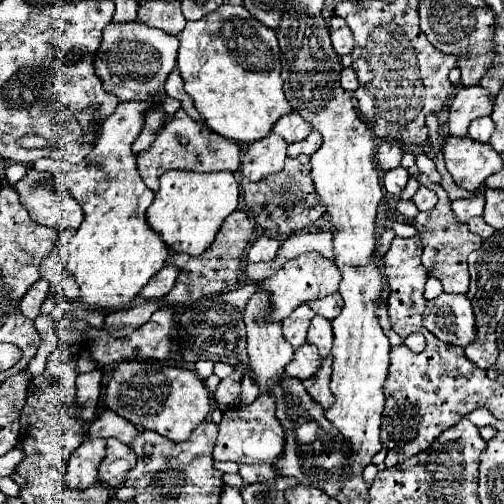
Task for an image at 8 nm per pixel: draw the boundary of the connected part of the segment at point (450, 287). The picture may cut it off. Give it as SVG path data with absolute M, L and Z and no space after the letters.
M423 173L417 175L417 179L421 181L421 185L433 189L439 197L439 203L433 211L419 212L415 217L417 223L423 223L427 227L427 231L423 233L423 241L425 241L425 251L423 251L423 265L429 271L431 277L439 279L443 285L443 291L447 293L467 293L469 287L469 269L467 269L467 257L471 251L481 247L481 237L469 233L467 225L457 223L457 219L451 211L451 201L447 197L447 191L439 185L439 183L431 183Z

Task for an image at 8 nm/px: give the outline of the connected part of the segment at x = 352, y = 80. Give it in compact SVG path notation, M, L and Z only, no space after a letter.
M351 67L341 71L341 85L343 85L343 89L347 89L347 91L355 91L355 89L359 87L359 81L357 81L357 73L355 73Z

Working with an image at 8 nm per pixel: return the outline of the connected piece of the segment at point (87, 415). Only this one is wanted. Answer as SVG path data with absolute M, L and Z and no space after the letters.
M91 371L91 373L81 373L77 377L77 403L81 405L81 419L85 423L93 421L97 401L101 393L101 371Z

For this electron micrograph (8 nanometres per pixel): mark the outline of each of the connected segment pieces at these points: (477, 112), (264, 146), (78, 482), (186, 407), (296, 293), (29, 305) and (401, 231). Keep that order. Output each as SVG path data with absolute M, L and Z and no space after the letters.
M461 87L449 109L449 135L465 137L469 123L477 117L491 115L491 111L493 101L485 87Z
M273 133L263 141L251 143L243 155L241 175L251 181L259 181L271 173L281 171L283 161L287 157L285 149L287 149L287 141Z
M85 439L75 451L69 461L67 485L71 489L87 489L89 485L97 483L97 469L101 459L105 457L105 439Z
M155 361L117 363L105 387L105 405L139 429L151 429L175 443L185 441L189 433L209 417L211 411L209 391L197 379L194 371Z
M303 253L295 259L289 259L275 275L261 281L261 287L271 291L271 299L273 299L273 311L269 315L271 321L281 321L283 317L291 315L293 309L299 307L301 303L309 303L313 299L335 293L339 287L339 281L341 281L341 273L337 265L319 253Z
M45 279L35 281L35 283L31 285L31 289L25 293L25 297L21 299L19 309L21 309L21 313L23 313L25 317L35 319L35 317L41 313L39 309L41 309L41 305L43 305L43 301L45 301L45 285L47 285Z
M386 220L383 222L383 224L380 223L380 225L385 229L394 230L395 234L401 238L413 237L413 235L418 233L415 227L409 224L398 223L396 221Z

